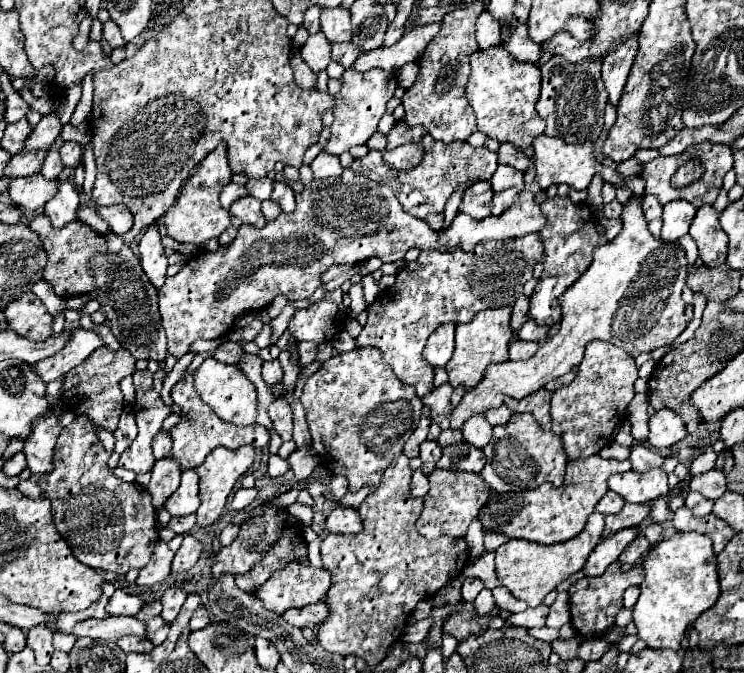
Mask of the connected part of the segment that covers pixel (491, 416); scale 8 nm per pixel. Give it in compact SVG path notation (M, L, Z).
M501 405L501 407L495 407L495 409L487 409L483 415L491 425L501 425L501 423L507 423L511 411L507 409L507 405Z

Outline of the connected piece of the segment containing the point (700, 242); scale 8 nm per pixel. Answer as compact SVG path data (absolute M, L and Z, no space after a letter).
M701 205L691 223L689 235L699 247L699 257L707 267L719 267L727 257L727 235L719 227L719 213L713 205Z

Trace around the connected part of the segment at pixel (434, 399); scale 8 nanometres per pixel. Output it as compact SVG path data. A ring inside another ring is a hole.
M447 383L447 385L441 385L439 389L433 389L433 393L427 395L427 399L423 399L423 403L427 403L431 407L431 419L441 429L449 427L449 417L451 417L451 411L453 411L449 397L451 397L451 387Z

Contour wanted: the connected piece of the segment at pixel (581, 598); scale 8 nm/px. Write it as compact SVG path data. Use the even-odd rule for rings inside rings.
M617 563L609 565L605 575L599 577L583 577L577 583L569 587L569 607L571 607L571 623L577 629L577 633L585 639L599 637L607 629L613 627L613 617L615 613L623 607L621 605L621 593L629 585L639 585L643 581L643 567L633 565L629 571L621 571Z

